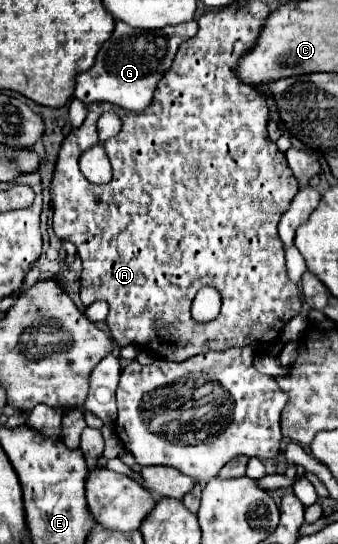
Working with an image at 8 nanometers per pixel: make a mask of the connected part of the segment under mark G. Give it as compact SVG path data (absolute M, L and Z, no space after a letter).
M117 21L113 35L103 43L101 51L97 53L95 65L77 77L75 97L83 105L107 101L129 113L143 113L151 105L157 83L161 81L165 71L169 71L179 45L185 39L193 37L195 33L197 33L197 21L181 23L175 27L169 25L165 29L155 31L135 29L129 27L127 23Z

